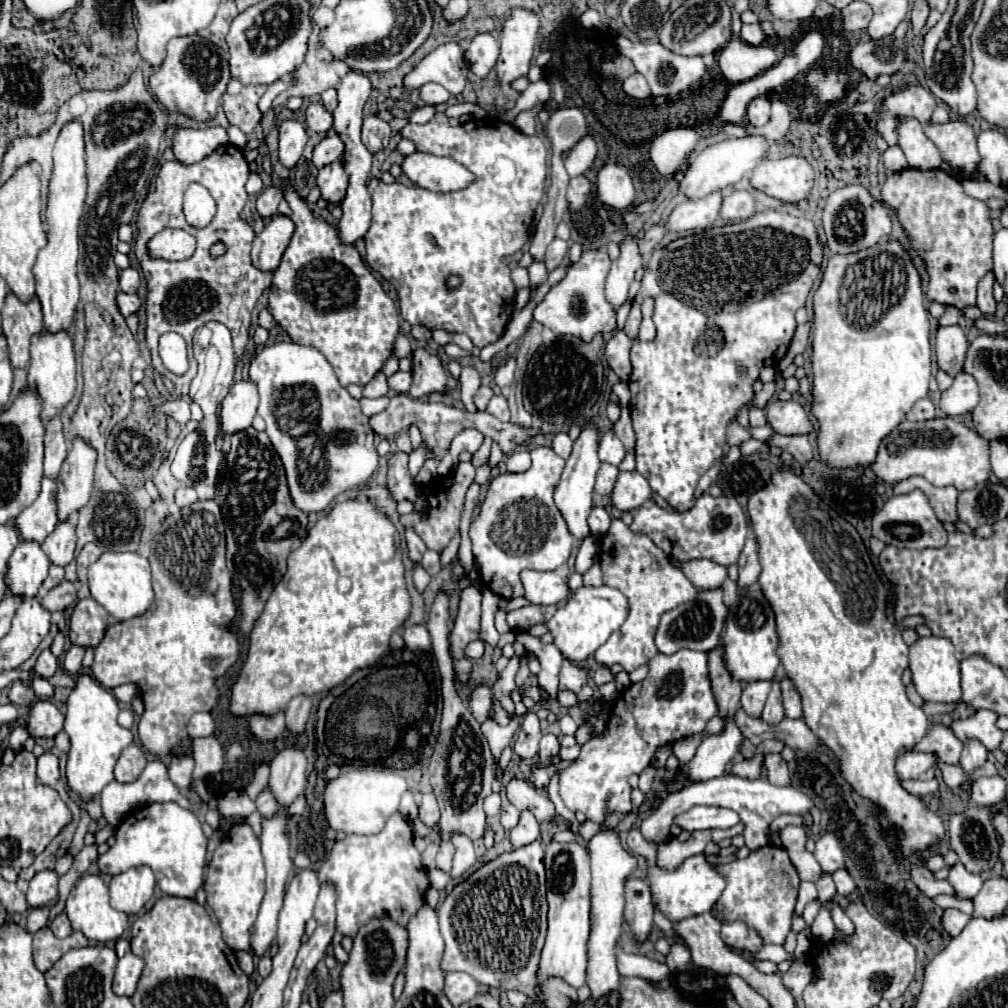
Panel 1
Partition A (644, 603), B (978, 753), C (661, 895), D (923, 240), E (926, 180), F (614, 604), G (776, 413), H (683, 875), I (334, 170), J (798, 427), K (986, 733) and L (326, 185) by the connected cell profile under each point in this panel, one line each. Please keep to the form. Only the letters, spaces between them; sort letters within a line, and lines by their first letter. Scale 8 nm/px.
A
B
C H
D E
F
G J
I L
K

